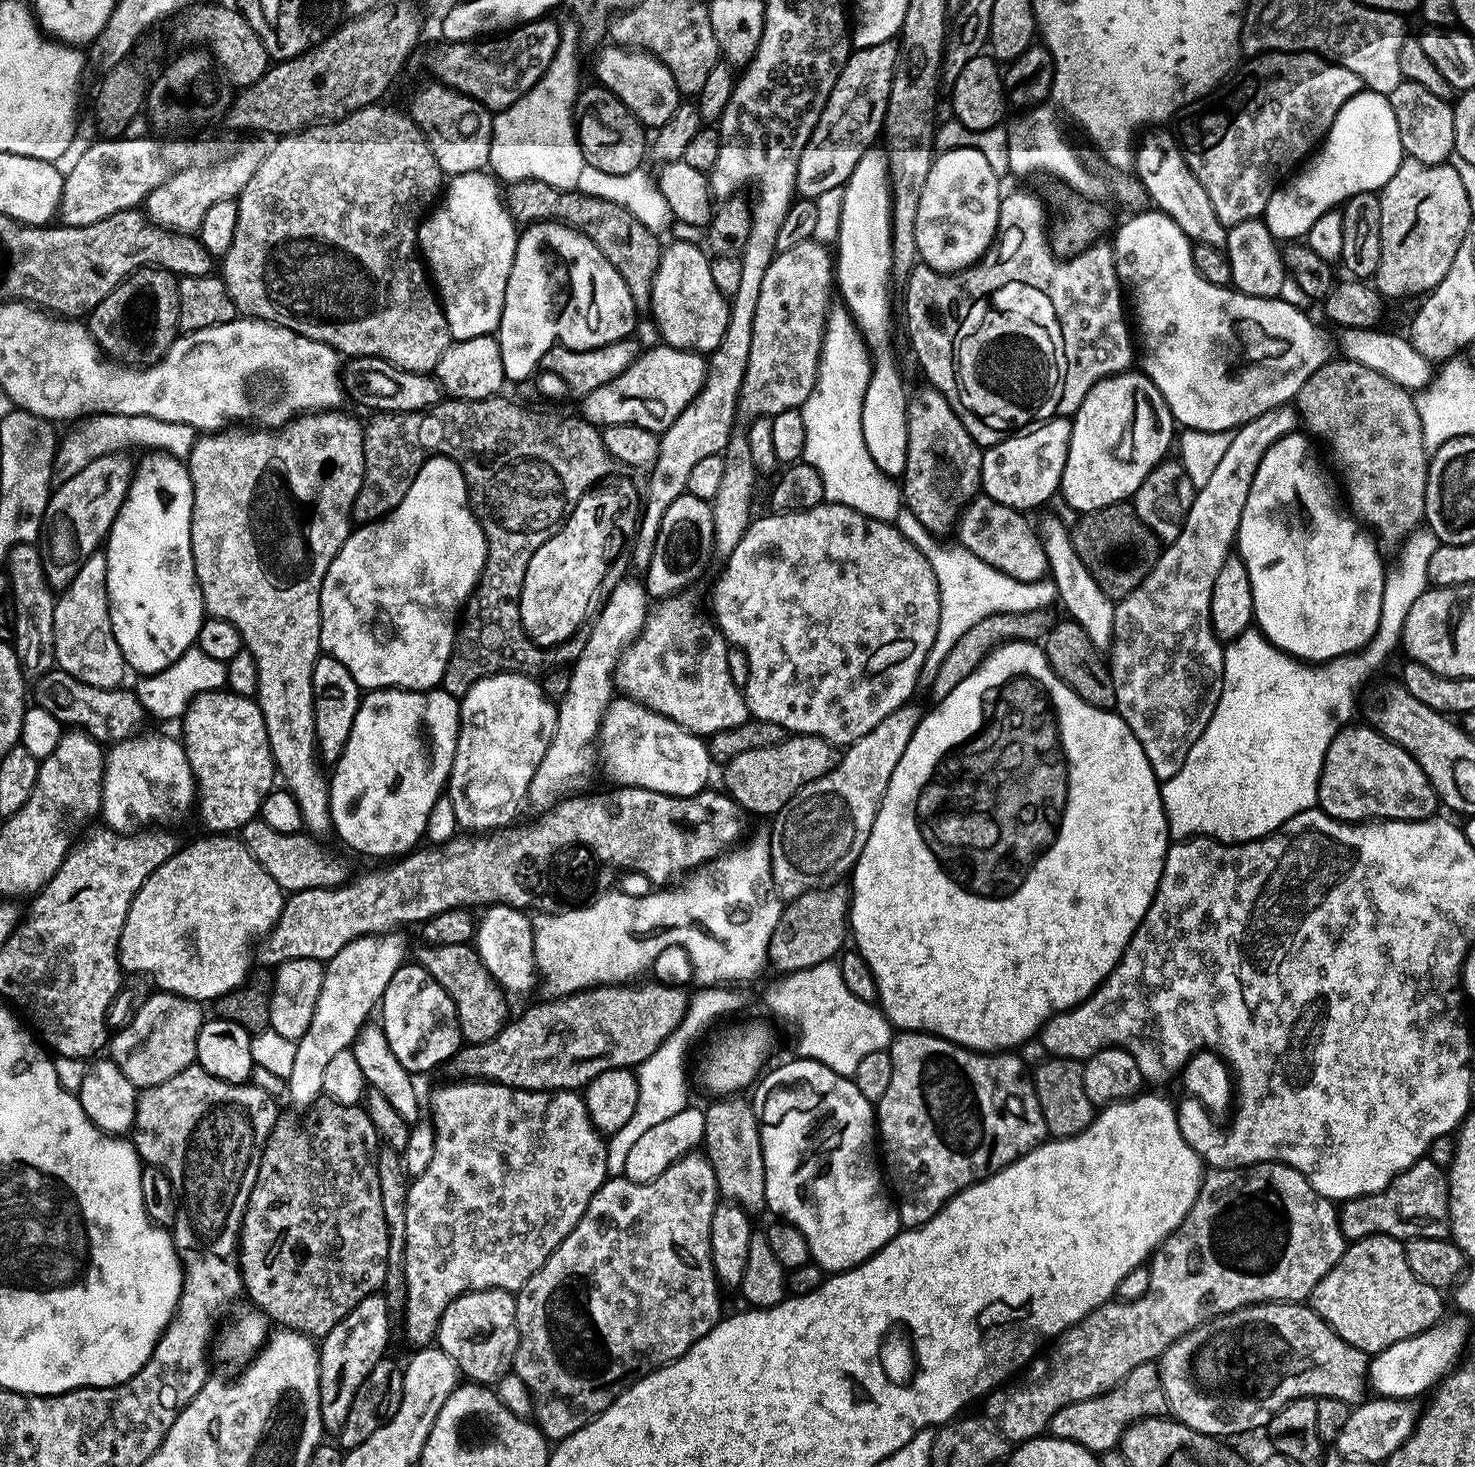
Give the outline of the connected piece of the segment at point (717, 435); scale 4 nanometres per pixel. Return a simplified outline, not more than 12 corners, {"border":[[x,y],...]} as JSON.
{"border":[[751,331],[727,332],[704,388],[660,436],[639,529],[658,534],[690,470],[728,447]]}

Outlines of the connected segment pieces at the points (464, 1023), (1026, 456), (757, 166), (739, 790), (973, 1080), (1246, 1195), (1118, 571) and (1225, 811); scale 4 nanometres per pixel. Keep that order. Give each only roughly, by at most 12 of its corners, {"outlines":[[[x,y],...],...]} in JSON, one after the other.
{"outlines":[[[471,943],[424,946],[419,963],[456,1003],[465,1041],[509,1023],[505,989]],[[1072,420],[983,449],[983,495],[1029,510],[1057,495]],[[763,139],[721,143],[710,192],[723,202],[744,183],[762,184],[751,243],[775,241],[796,178],[762,160]],[[823,736],[738,754],[723,787],[771,817],[837,763]],[[901,1031],[875,1105],[915,1230],[1045,1143],[1033,1077]],[[1288,1164],[1199,1189],[1140,1298],[983,1401],[1009,1442],[1215,1316],[1304,1302],[1340,1261]],[[1132,502],[1083,513],[1070,532],[1110,598],[1154,570],[1161,540]],[[1259,630],[1224,650],[1202,738],[1160,796],[1169,837],[1263,840],[1317,807],[1352,694]]]}

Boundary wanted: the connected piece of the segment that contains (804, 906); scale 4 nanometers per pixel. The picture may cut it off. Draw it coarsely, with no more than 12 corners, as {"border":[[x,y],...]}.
{"border":[[849,885],[807,889],[781,911],[771,961],[829,963],[850,936]]}

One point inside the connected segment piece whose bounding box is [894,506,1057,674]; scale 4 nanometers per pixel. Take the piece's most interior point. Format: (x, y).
(970, 589)

